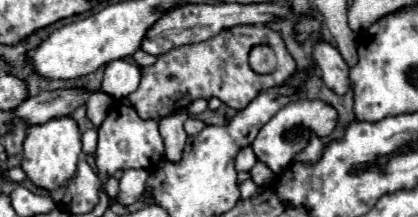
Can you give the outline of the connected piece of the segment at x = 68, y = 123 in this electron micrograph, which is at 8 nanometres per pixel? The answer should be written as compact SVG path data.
M70 116L56 118L42 126L28 128L28 136L24 140L24 158L20 166L26 172L26 178L34 186L46 192L54 192L60 186L64 186L68 180L72 180L72 176L76 176L76 164L80 152L82 152L82 144L80 144L80 132L76 122Z

